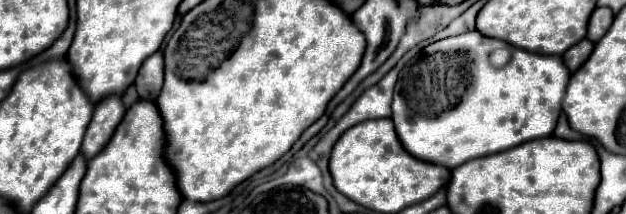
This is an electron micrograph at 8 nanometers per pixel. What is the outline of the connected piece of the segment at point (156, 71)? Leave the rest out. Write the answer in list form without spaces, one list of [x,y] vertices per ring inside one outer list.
[[[161,51],[153,53],[151,59],[143,63],[139,75],[135,79],[137,95],[141,101],[155,101],[163,85],[163,55]]]

